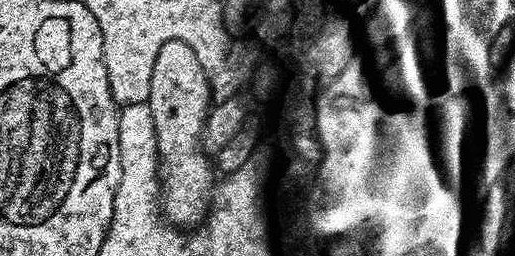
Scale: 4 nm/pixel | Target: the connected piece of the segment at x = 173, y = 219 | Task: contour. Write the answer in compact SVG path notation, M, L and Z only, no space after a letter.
M186 39L164 42L164 46L160 46L160 54L156 54L156 66L152 66L152 86L148 103L152 110L152 122L158 143L160 211L163 217L175 226L201 225L212 207L212 193L216 187L211 161L210 164L206 161L209 160L207 153L201 150L200 145L206 113L212 107L212 89L210 79L200 66L200 58L196 58L196 53L193 52L192 46L188 46Z

